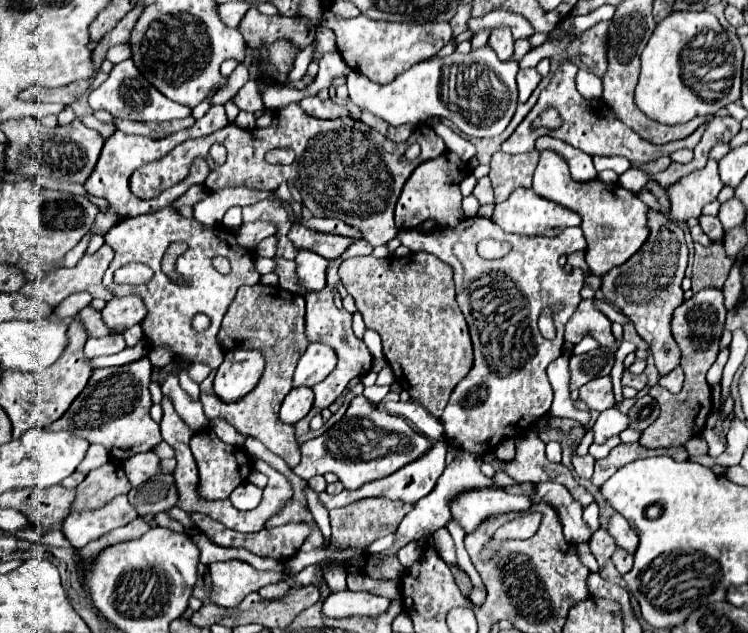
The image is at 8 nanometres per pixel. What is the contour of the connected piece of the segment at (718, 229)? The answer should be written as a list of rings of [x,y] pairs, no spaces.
[[[700,216],[700,218],[698,218],[698,224],[700,224],[702,230],[704,230],[710,238],[714,238],[714,240],[724,234],[722,224],[720,224],[720,220],[718,220],[716,216]]]

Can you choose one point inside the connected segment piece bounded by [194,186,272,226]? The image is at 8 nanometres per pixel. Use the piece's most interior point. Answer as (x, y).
(210, 211)

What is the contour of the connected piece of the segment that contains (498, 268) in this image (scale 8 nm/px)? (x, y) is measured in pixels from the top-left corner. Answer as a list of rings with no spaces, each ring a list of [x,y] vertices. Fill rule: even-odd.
[[[464,218],[460,226],[456,228],[438,228],[434,236],[412,236],[408,232],[400,232],[398,240],[408,246],[412,252],[430,252],[436,258],[440,258],[446,264],[454,266],[454,282],[456,282],[456,296],[458,306],[468,322],[472,344],[474,344],[474,366],[470,374],[454,388],[442,416],[440,424],[444,426],[444,436],[448,444],[462,448],[466,452],[472,452],[476,456],[484,456],[484,452],[494,450],[498,442],[504,438],[512,438],[516,434],[524,434],[534,422],[538,422],[552,404],[552,386],[546,376],[546,366],[556,360],[562,354],[564,344],[564,324],[576,310],[580,302],[580,290],[584,286],[584,278],[568,276],[560,264],[560,254],[570,254],[576,250],[586,248],[586,240],[582,236],[580,228],[568,228],[560,236],[546,238],[546,236],[520,236],[520,234],[508,234],[500,226],[496,226],[494,220],[488,218]],[[492,238],[500,242],[512,242],[512,252],[508,252],[502,258],[486,260],[478,254],[478,242]],[[556,304],[564,304],[562,310],[554,312],[554,324],[556,324],[556,338],[546,340],[538,332],[538,318],[544,308],[554,308]]]

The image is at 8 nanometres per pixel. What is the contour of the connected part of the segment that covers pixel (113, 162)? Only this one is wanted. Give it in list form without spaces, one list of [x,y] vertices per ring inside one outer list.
[[[212,106],[202,118],[196,120],[196,124],[192,128],[186,128],[186,130],[180,130],[176,134],[170,134],[166,138],[160,138],[160,140],[152,140],[152,138],[146,138],[146,136],[128,136],[120,130],[116,130],[104,144],[102,148],[102,154],[100,154],[100,162],[96,164],[96,170],[92,172],[92,178],[88,178],[88,182],[84,184],[86,190],[94,196],[102,196],[110,202],[110,212],[108,214],[98,214],[94,226],[92,226],[92,232],[96,234],[106,234],[114,224],[116,224],[116,218],[118,216],[124,216],[124,218],[132,218],[132,216],[140,216],[140,214],[150,214],[150,212],[156,212],[160,208],[166,208],[170,206],[172,200],[176,200],[180,194],[184,194],[192,184],[204,184],[206,176],[208,176],[208,166],[206,162],[196,162],[196,166],[192,166],[192,174],[188,174],[186,180],[182,180],[180,184],[164,190],[158,198],[152,198],[152,200],[140,200],[136,198],[132,192],[130,192],[130,176],[134,170],[138,170],[140,166],[146,166],[150,162],[156,162],[158,158],[164,158],[174,146],[182,144],[184,140],[188,138],[200,138],[200,136],[206,136],[206,134],[212,134],[220,128],[228,126],[228,118],[226,118],[226,112],[224,112],[224,106]]]

